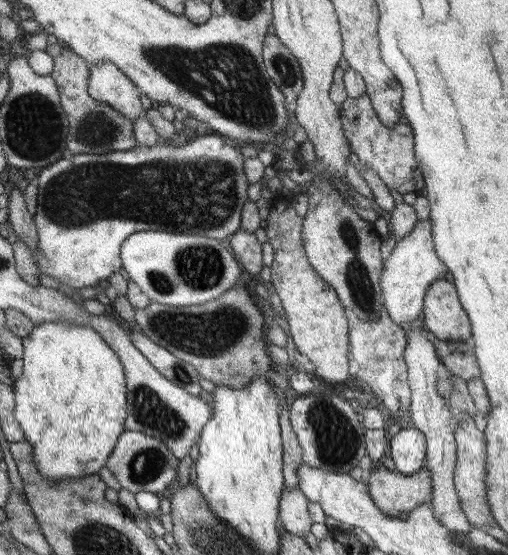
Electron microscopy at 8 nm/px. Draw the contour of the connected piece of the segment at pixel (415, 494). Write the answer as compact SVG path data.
M424 465L419 471L407 476L382 466L371 472L366 484L373 503L389 517L397 517L401 511L408 514L417 505L430 504L432 498L431 476Z

